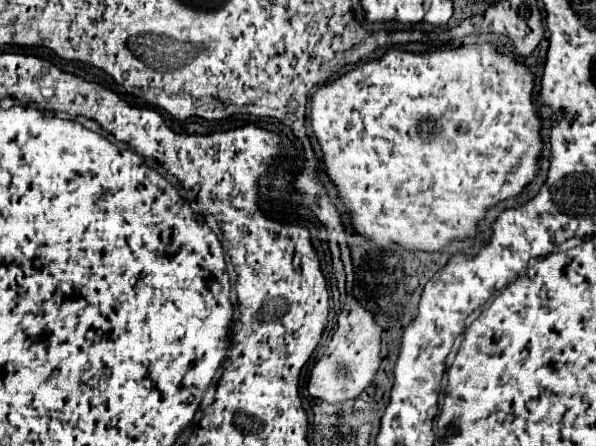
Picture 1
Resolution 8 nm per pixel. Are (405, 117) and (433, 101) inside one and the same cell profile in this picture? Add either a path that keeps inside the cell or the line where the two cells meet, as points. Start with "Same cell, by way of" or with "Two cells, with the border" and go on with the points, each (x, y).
Same cell, by way of (419, 107)

